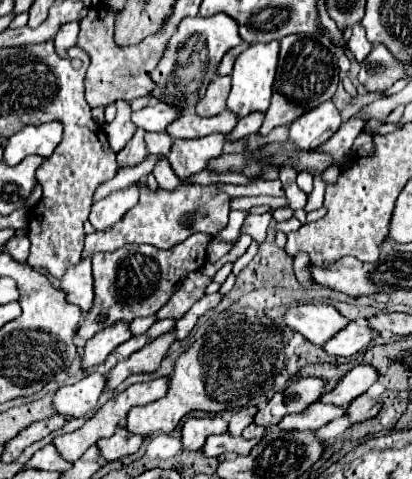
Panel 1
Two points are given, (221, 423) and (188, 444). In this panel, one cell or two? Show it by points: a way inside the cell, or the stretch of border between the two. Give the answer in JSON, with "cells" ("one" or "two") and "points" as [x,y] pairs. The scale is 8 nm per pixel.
{"cells":"one","points":[[190,430]]}

